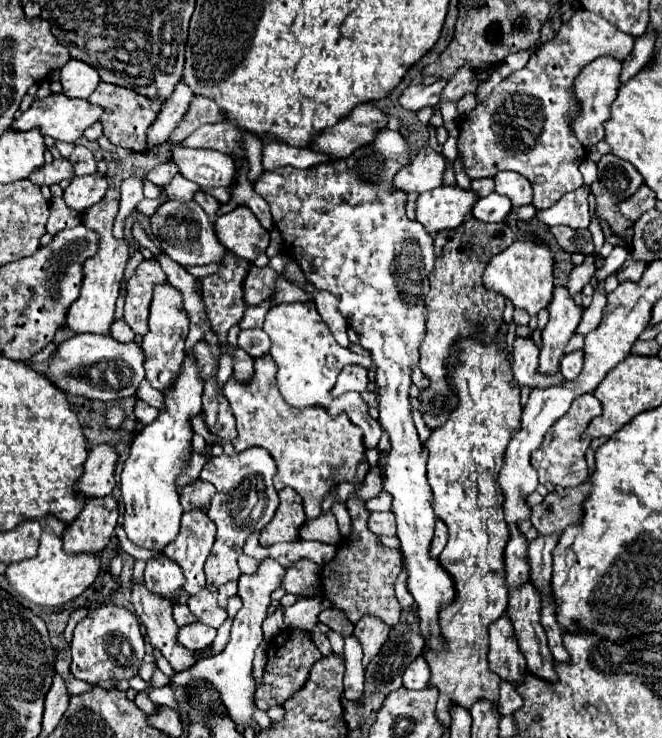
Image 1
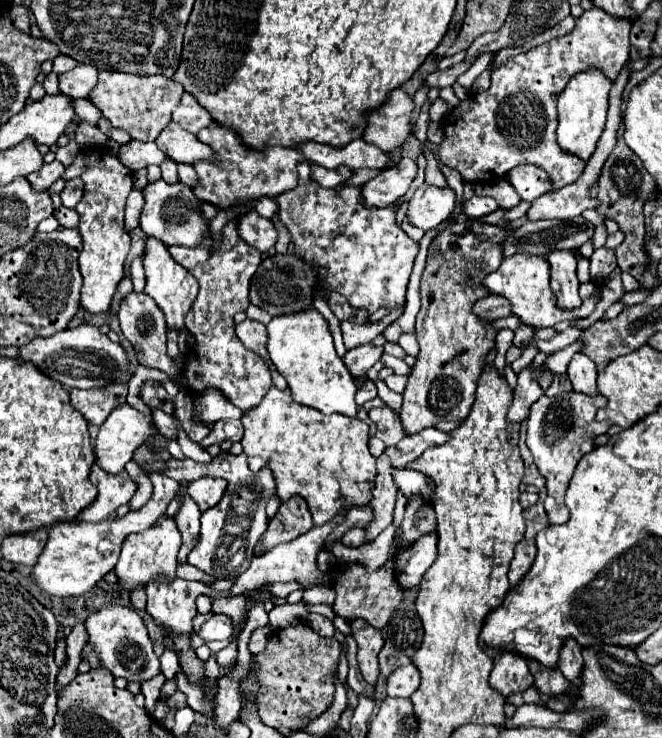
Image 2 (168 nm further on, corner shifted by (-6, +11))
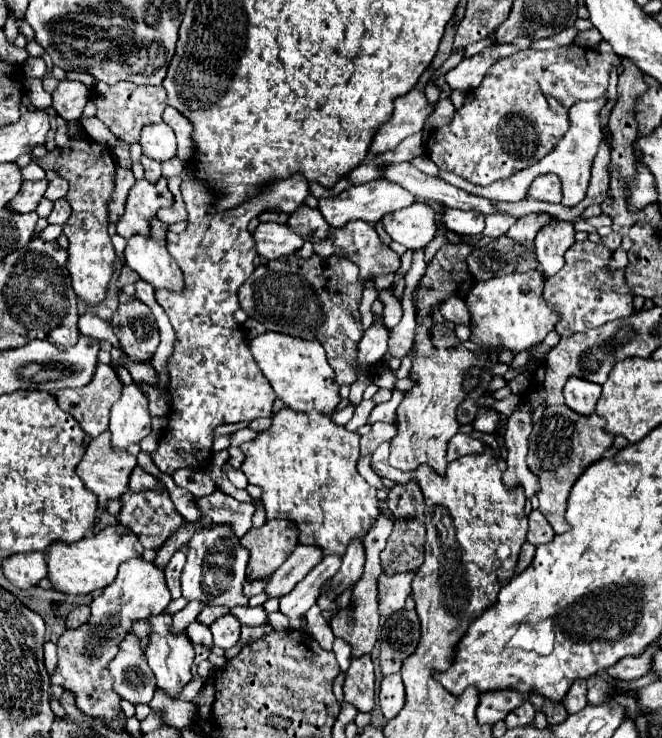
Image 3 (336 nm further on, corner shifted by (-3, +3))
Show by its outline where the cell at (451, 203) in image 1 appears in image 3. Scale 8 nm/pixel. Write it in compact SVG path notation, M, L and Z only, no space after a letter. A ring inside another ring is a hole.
M416 203L384 215L382 225L392 241L410 251L424 249L436 235L436 213L426 203Z

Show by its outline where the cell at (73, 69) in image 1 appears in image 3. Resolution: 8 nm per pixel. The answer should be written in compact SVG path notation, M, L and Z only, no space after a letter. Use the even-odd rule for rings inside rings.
M66 79L66 81L60 81L58 89L52 93L52 107L62 119L76 121L82 115L88 99L90 99L90 93L84 83Z

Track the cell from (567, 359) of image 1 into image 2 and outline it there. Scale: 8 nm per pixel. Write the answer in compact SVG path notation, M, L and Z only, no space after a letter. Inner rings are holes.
M575 353L569 367L567 367L567 375L573 383L573 389L579 393L587 393L587 395L595 395L597 393L597 365L585 355L585 353Z

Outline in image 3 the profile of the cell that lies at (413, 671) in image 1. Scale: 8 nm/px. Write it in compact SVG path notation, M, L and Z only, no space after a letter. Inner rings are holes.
M400 673L386 675L382 679L378 701L380 701L380 707L382 707L382 715L386 719L392 719L392 717L398 715L398 711L404 705L404 685L402 685Z

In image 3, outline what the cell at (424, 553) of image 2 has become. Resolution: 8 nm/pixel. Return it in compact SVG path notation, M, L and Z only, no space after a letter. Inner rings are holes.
M400 573L394 577L380 577L378 579L378 603L380 615L388 617L390 613L404 607L406 597L410 595L410 583L414 573Z

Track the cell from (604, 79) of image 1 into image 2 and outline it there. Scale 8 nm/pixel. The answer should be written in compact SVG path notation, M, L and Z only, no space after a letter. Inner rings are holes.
M597 67L585 69L571 77L563 93L559 95L559 127L557 127L557 143L579 157L587 161L591 153L595 151L595 141L599 141L605 119L607 119L607 109L609 109L609 91L611 91L613 81Z

